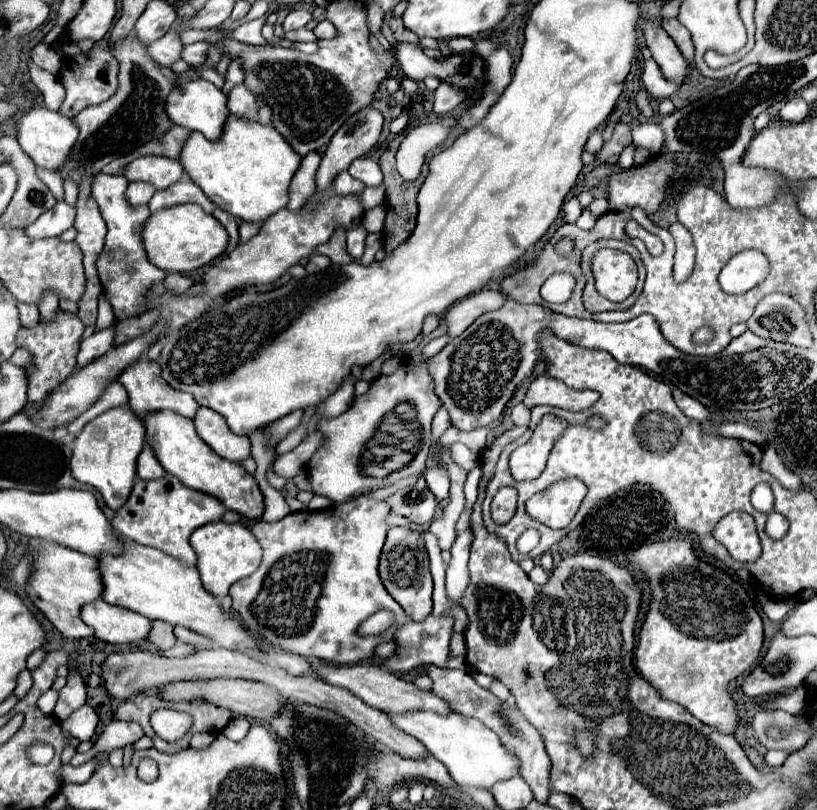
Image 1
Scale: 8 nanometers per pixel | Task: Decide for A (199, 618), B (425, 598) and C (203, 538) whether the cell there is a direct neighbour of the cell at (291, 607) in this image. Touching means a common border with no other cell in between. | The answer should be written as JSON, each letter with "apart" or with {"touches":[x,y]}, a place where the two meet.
{"A":{"touches":[246,629]},"B":{"touches":[383,583]},"C":{"touches":[260,558]}}

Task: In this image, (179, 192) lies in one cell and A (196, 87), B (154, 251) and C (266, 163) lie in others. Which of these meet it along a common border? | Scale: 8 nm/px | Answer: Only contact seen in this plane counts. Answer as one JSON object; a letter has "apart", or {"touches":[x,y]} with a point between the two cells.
{"A":"apart","B":{"touches":[183,203]},"C":{"touches":[201,190]}}

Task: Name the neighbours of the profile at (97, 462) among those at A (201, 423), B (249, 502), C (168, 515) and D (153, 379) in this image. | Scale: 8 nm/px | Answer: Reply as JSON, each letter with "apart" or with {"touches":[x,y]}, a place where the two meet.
{"A":"apart","B":{"touches":[144,427]},"C":{"touches":[128,496]},"D":{"touches":[132,411]}}

